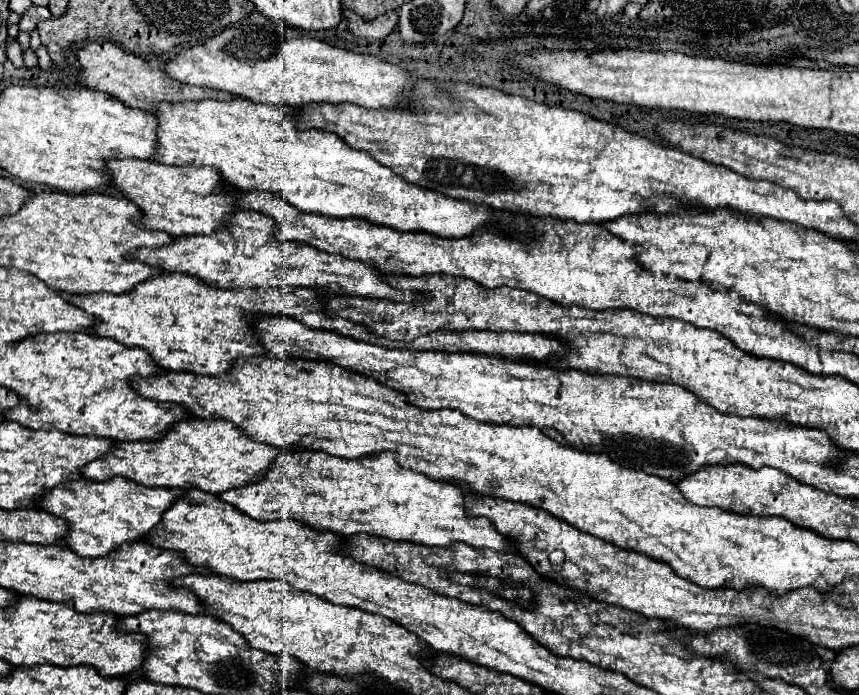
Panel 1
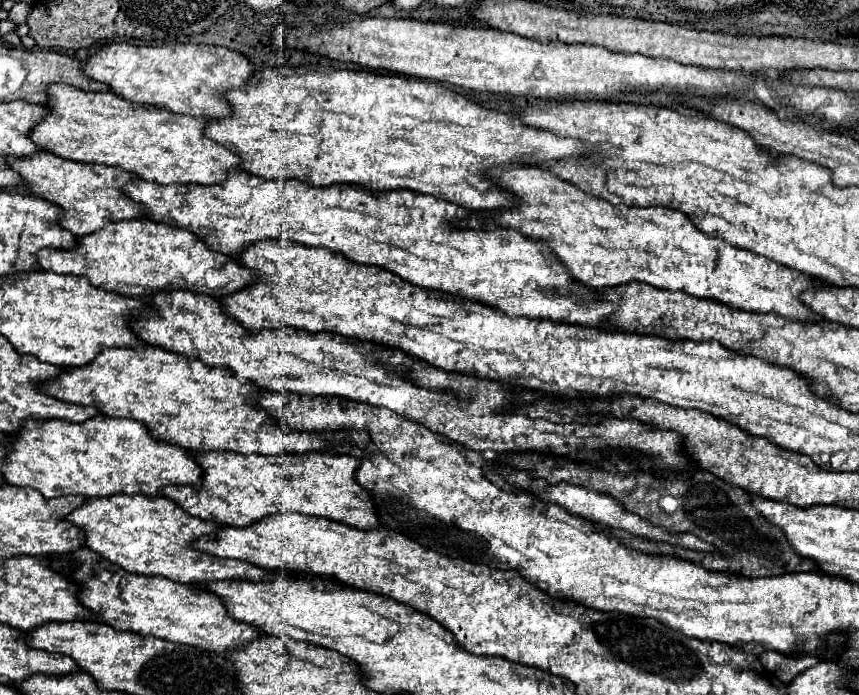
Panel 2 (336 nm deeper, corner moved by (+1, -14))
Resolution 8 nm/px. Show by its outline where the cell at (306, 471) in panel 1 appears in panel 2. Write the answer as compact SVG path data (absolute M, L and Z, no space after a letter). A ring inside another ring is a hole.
M202 452L194 454L202 466L200 486L168 486L166 498L184 506L188 514L218 522L222 526L250 526L276 512L300 512L308 516L322 516L358 530L378 526L378 516L368 490L356 482L360 458L334 452L308 454L236 454L236 452Z

